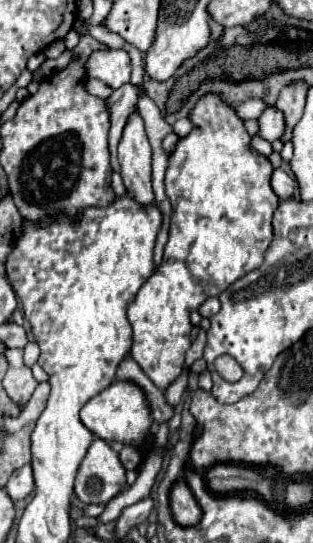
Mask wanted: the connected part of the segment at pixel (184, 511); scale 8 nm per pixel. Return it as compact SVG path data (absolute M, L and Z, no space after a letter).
M177 480L171 488L171 512L181 526L195 526L201 520L201 508L185 480Z

